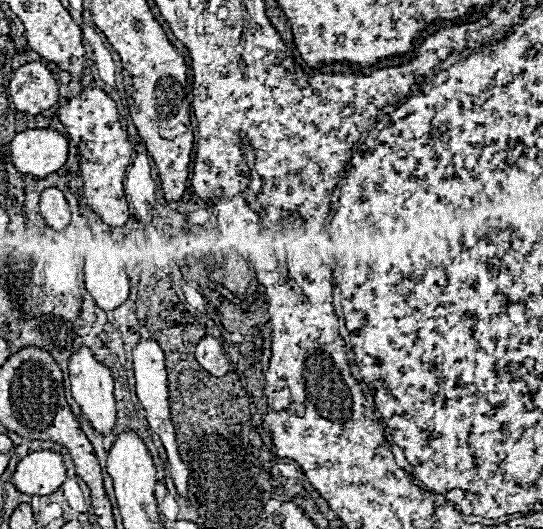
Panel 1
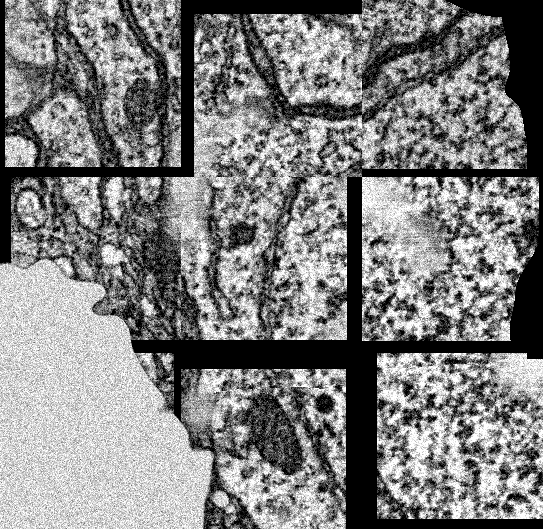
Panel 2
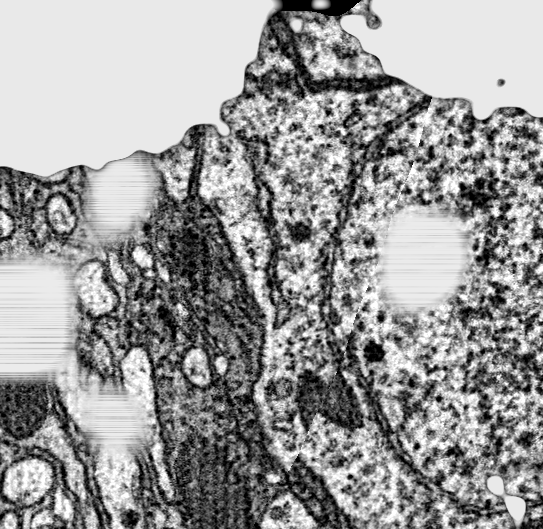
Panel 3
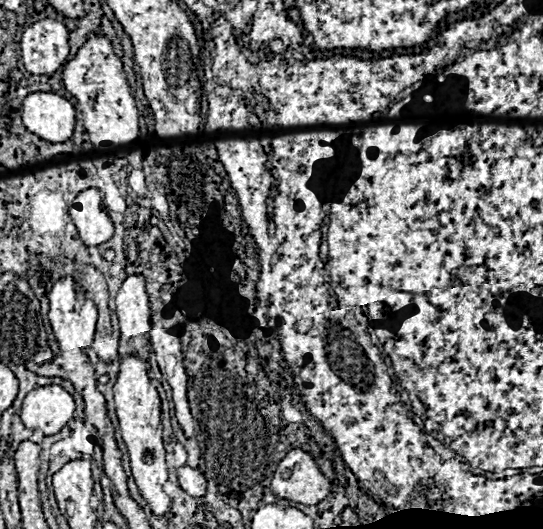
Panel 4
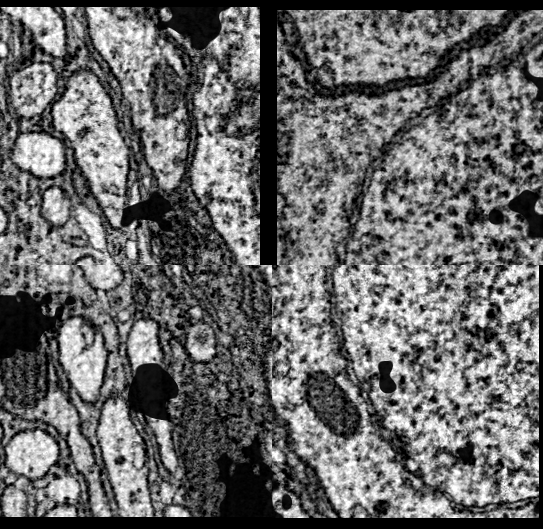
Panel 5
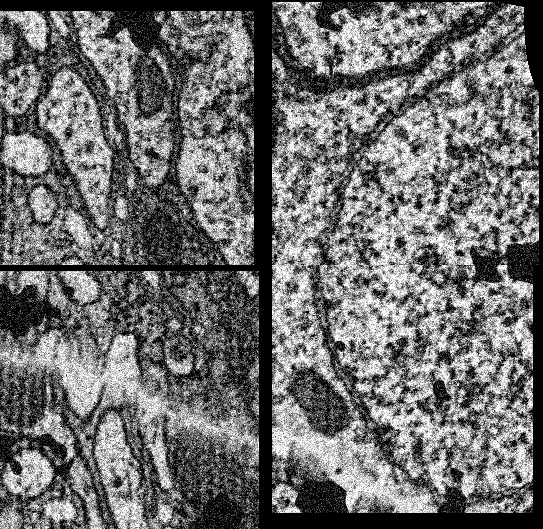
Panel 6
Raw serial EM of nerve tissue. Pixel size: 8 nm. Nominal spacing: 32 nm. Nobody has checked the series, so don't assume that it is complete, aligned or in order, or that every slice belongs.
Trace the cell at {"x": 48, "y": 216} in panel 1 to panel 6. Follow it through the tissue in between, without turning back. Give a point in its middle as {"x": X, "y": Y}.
{"x": 42, "y": 202}

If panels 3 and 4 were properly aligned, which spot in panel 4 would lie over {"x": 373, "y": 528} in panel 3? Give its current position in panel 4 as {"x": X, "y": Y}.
{"x": 382, "y": 489}

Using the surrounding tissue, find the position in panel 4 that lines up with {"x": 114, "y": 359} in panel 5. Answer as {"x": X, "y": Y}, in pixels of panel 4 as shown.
{"x": 104, "y": 317}

